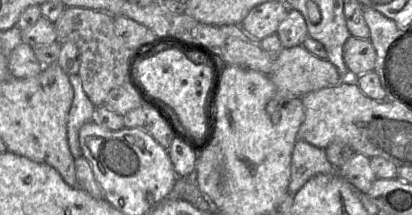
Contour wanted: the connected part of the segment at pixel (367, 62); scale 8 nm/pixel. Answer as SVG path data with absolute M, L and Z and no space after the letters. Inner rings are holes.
M351 35L343 45L343 60L349 71L362 75L375 69L376 52L370 39Z

